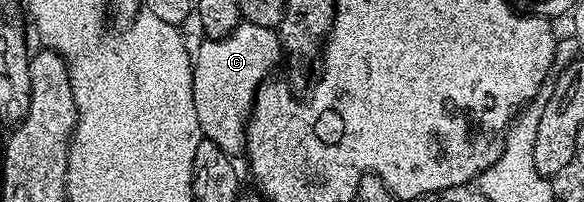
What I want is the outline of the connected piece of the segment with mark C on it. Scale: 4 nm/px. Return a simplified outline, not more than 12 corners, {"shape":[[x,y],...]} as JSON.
{"shape":[[245,21],[193,58],[203,136],[240,157],[255,95],[283,58]]}

